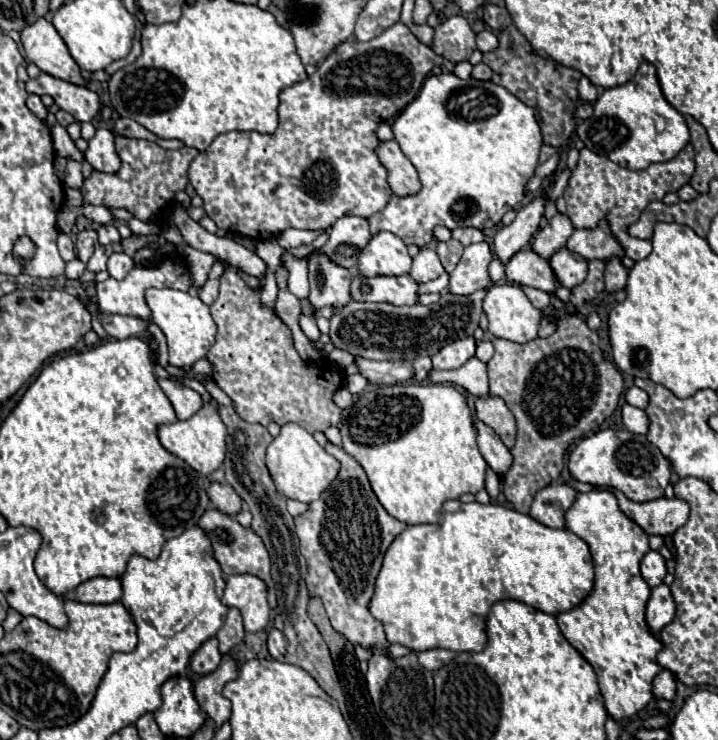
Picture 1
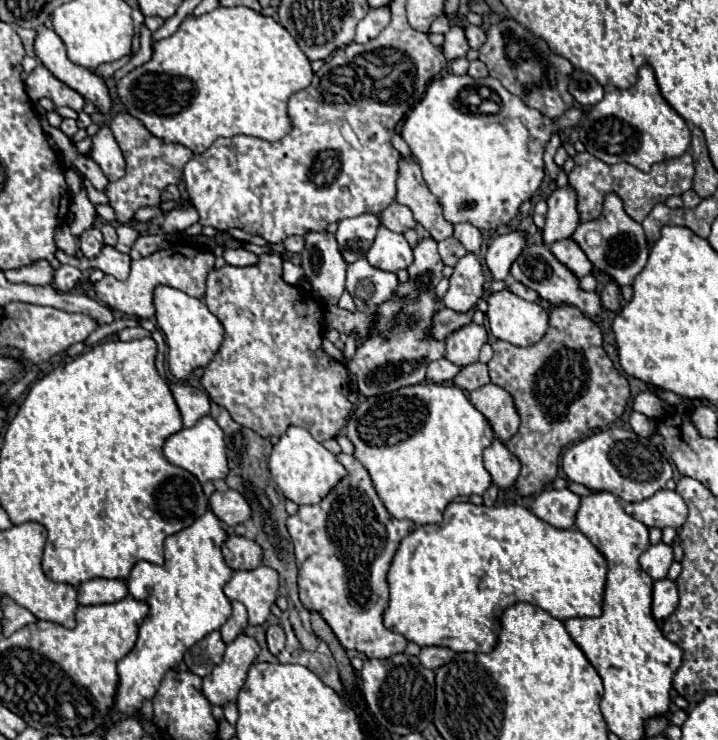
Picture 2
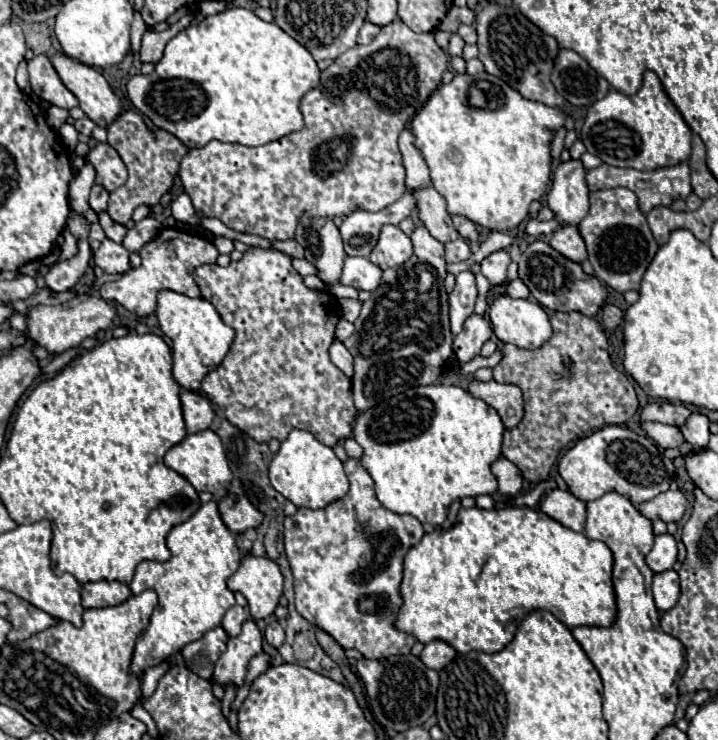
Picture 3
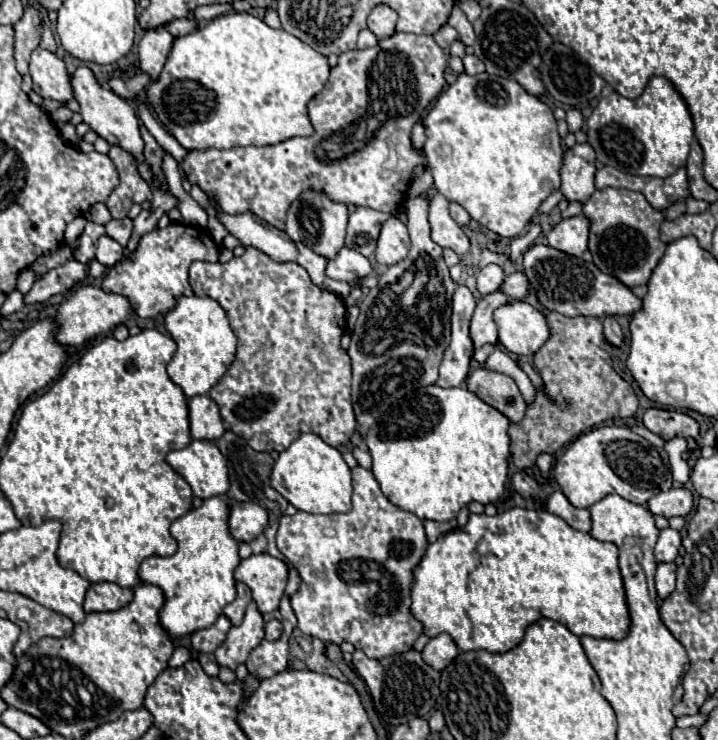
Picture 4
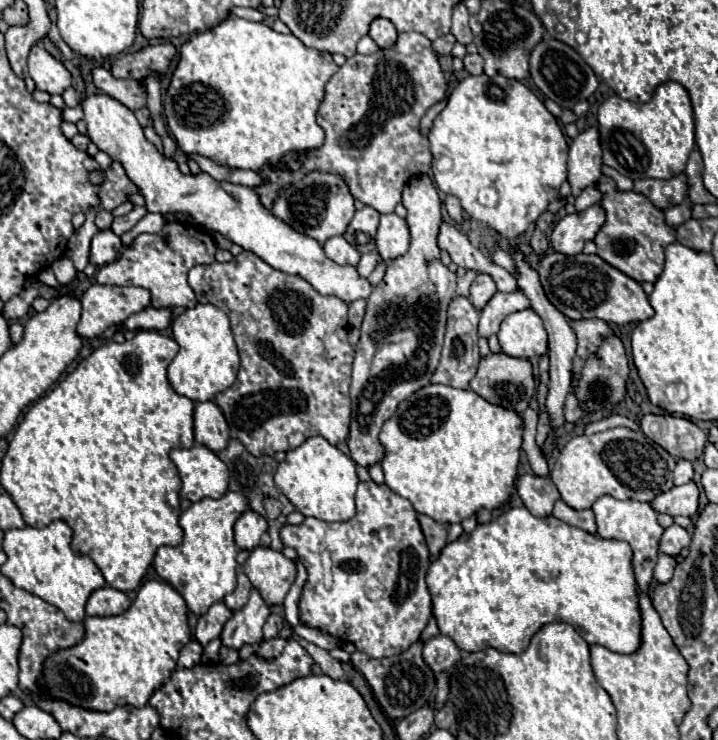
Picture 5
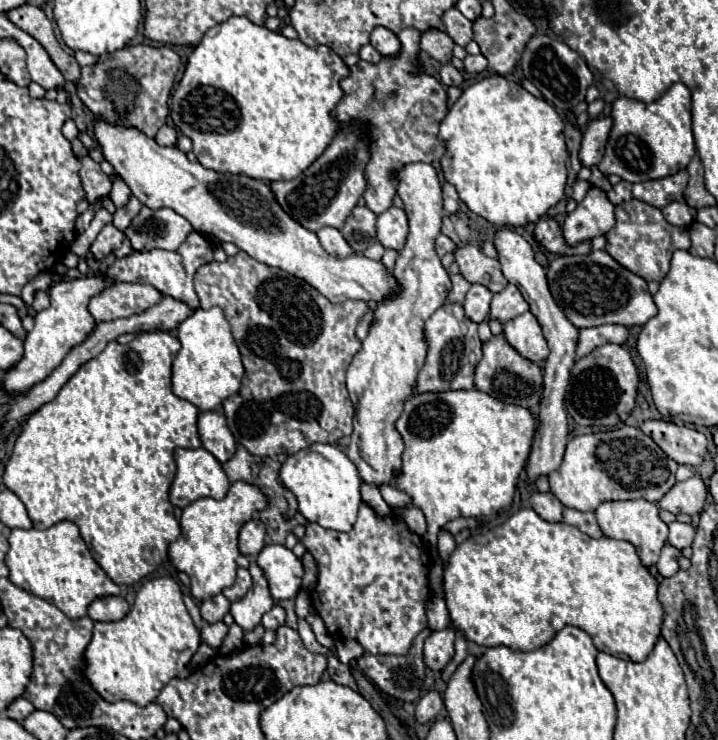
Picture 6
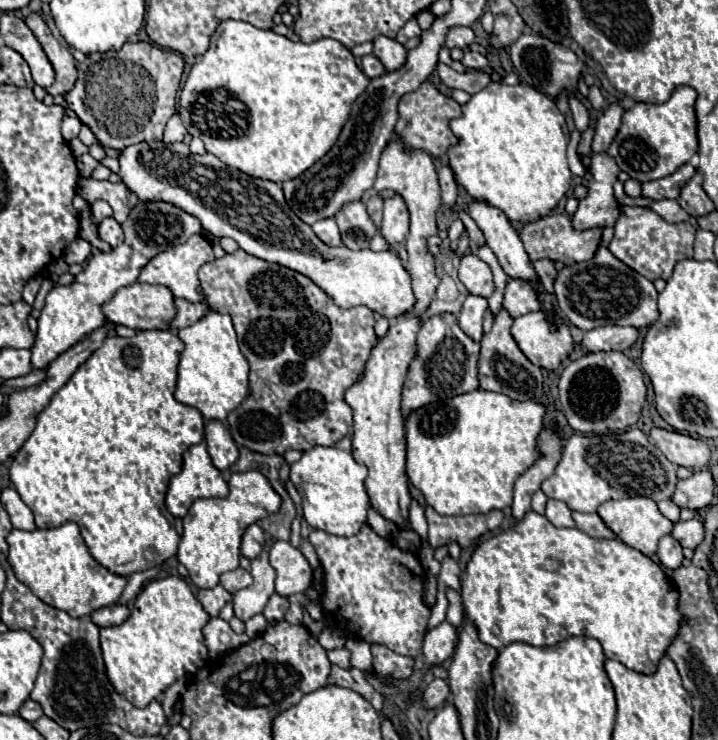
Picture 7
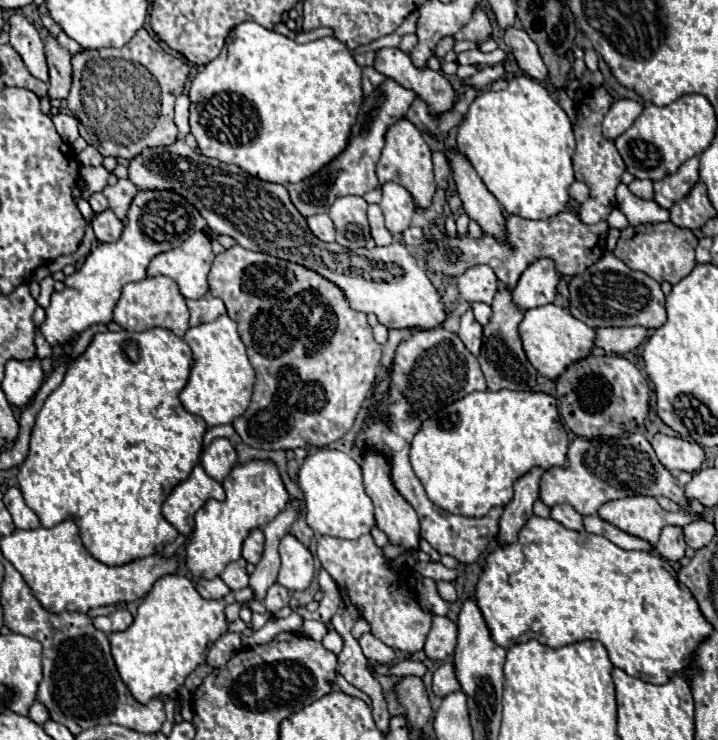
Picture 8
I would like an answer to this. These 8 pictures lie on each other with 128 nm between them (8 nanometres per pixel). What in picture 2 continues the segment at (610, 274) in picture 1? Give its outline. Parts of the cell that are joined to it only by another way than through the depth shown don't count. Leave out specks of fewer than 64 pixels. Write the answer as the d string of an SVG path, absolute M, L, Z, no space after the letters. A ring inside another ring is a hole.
M614 282L606 284L606 288L602 290L600 298L602 298L602 304L604 304L606 310L610 310L610 312L618 312L620 310L620 288Z

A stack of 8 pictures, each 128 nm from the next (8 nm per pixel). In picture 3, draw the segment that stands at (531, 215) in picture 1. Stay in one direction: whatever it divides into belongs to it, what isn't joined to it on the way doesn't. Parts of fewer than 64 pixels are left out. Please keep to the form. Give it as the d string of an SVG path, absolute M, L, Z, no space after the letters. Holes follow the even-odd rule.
M500 250L492 252L482 260L482 274L488 278L492 286L500 286L506 282L506 268L510 264L510 254Z

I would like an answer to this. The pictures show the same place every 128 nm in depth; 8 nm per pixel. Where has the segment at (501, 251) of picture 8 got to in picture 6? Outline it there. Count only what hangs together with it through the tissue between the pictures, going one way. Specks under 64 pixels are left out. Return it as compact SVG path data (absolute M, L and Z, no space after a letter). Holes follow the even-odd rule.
M542 218L540 222L536 222L534 228L534 240L550 254L558 254L558 256L574 256L574 254L590 254L592 252L592 244L590 240L584 240L576 246L566 244L564 236L562 236L562 228L554 218Z

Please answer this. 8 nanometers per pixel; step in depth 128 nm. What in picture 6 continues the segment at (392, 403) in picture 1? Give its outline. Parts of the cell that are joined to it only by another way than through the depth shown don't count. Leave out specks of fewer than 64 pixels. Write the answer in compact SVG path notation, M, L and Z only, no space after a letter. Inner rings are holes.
M450 390L442 394L416 394L404 404L404 412L396 422L396 430L404 438L402 454L402 476L398 488L410 494L414 506L418 506L426 520L428 532L422 536L424 542L434 546L434 530L442 528L454 518L480 518L492 516L512 504L516 494L516 482L526 466L536 420L528 408L500 402L480 390Z

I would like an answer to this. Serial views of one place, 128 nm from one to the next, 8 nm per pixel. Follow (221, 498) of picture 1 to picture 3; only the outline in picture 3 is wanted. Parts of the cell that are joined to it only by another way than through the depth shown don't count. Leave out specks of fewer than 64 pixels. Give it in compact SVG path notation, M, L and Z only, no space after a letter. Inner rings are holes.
M226 494L218 502L218 510L232 534L242 534L250 528L258 528L264 520L264 514L260 514L260 510L256 510L256 506L248 502L248 498L236 494Z

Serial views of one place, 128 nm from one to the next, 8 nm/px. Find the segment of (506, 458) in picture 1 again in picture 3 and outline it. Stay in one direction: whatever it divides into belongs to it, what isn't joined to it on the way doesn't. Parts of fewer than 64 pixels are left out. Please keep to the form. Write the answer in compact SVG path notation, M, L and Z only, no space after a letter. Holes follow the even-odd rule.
M504 456L500 460L496 460L492 464L492 472L494 472L496 480L498 480L500 494L514 496L516 492L520 492L520 488L522 488L522 474L510 460L506 460Z

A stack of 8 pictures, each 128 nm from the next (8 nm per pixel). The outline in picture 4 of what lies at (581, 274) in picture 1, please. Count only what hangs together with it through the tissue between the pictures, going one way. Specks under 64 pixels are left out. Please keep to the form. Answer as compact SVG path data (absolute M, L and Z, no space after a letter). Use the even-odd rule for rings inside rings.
M584 214L564 218L550 230L548 246L572 256L582 256L588 248L588 218L584 218Z

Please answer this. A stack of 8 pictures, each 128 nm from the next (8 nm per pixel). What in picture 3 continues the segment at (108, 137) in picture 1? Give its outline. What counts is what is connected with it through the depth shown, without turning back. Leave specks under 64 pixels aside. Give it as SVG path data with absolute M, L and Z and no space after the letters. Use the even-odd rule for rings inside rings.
M96 144L90 150L90 156L86 156L86 162L90 162L96 170L94 182L98 186L104 186L104 190L108 192L120 188L128 178L124 162L120 160L118 152L108 144Z

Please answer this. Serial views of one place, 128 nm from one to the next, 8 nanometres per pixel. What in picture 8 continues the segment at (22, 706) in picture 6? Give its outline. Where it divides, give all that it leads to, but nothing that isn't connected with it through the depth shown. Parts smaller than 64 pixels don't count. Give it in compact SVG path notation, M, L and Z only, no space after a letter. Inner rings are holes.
M34 702L28 716L30 716L36 724L44 724L46 720L50 720L50 714L48 714L48 710L46 710L46 706L44 706L42 702Z

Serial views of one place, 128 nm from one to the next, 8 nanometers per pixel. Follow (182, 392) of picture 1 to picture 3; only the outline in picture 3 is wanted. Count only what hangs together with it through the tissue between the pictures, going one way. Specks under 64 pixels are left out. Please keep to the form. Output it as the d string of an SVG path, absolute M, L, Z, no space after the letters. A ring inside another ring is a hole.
M180 392L180 400L188 434L196 434L196 430L208 430L212 418L216 416L210 400L202 392Z

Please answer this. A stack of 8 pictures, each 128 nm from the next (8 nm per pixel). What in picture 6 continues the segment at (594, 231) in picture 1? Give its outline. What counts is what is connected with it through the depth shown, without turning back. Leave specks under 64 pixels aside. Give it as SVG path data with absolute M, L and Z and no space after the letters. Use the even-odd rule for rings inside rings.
M634 198L616 206L616 226L606 234L606 242L606 252L624 268L642 276L646 282L662 282L670 270L674 250L690 250L686 228L668 224L658 208Z

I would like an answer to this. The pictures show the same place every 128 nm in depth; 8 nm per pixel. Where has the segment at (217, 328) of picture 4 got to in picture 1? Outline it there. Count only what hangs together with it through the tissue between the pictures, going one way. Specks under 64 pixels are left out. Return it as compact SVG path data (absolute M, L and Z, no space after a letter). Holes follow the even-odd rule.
M150 288L146 292L146 302L152 310L152 322L168 338L168 350L170 350L168 362L172 366L178 366L178 368L192 366L200 358L206 358L216 338L216 324L210 316L210 308L200 298L172 288Z

